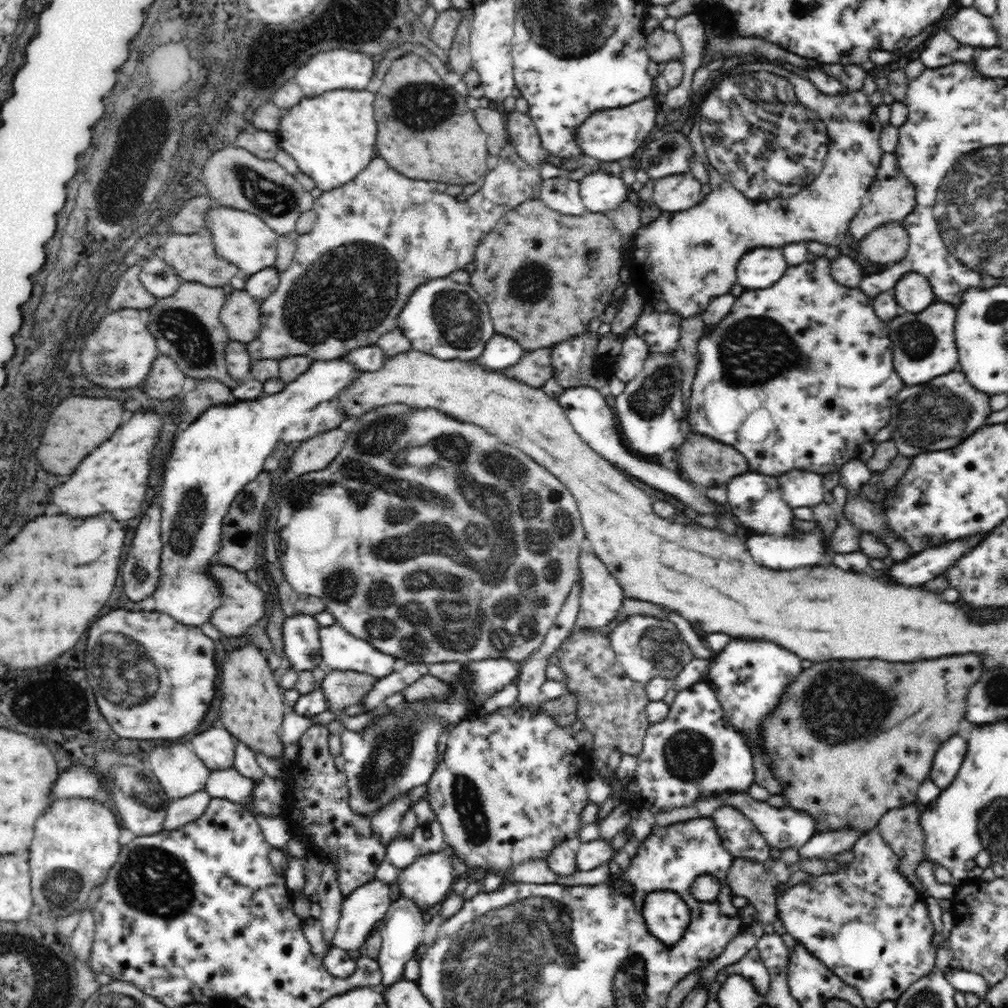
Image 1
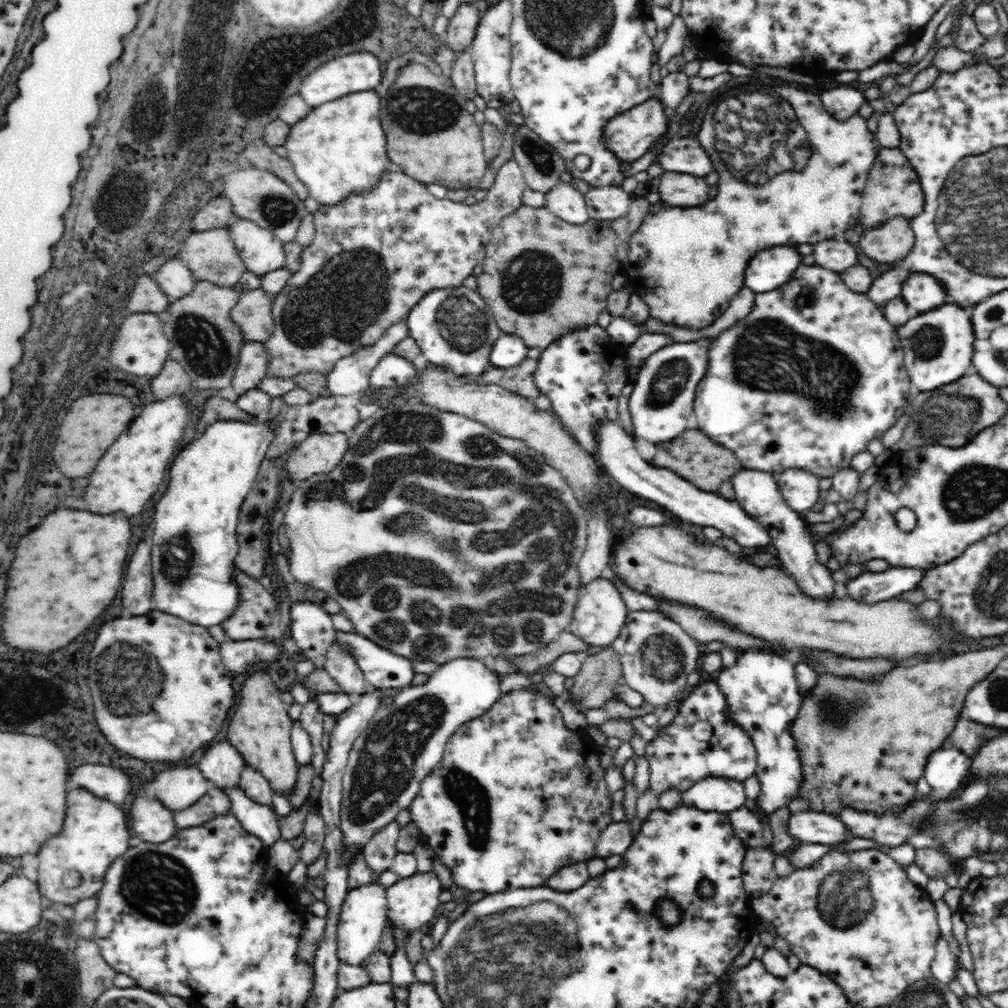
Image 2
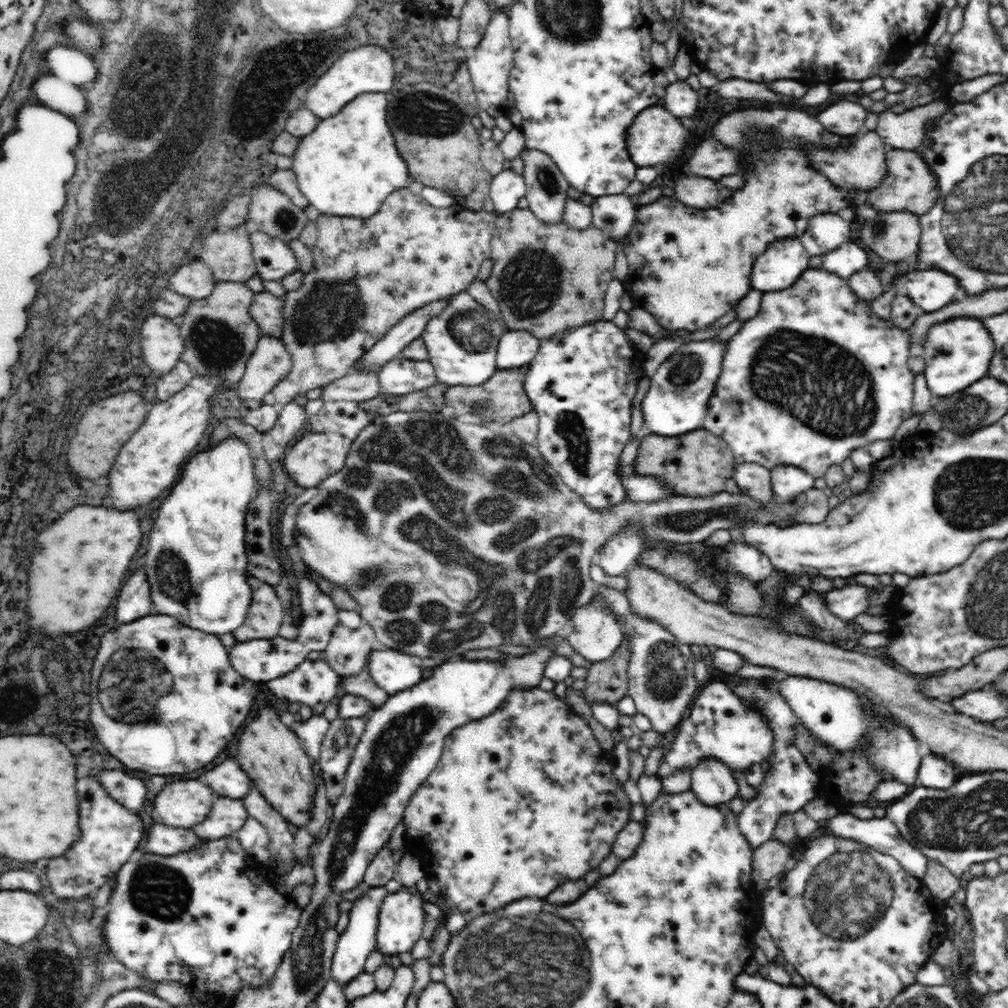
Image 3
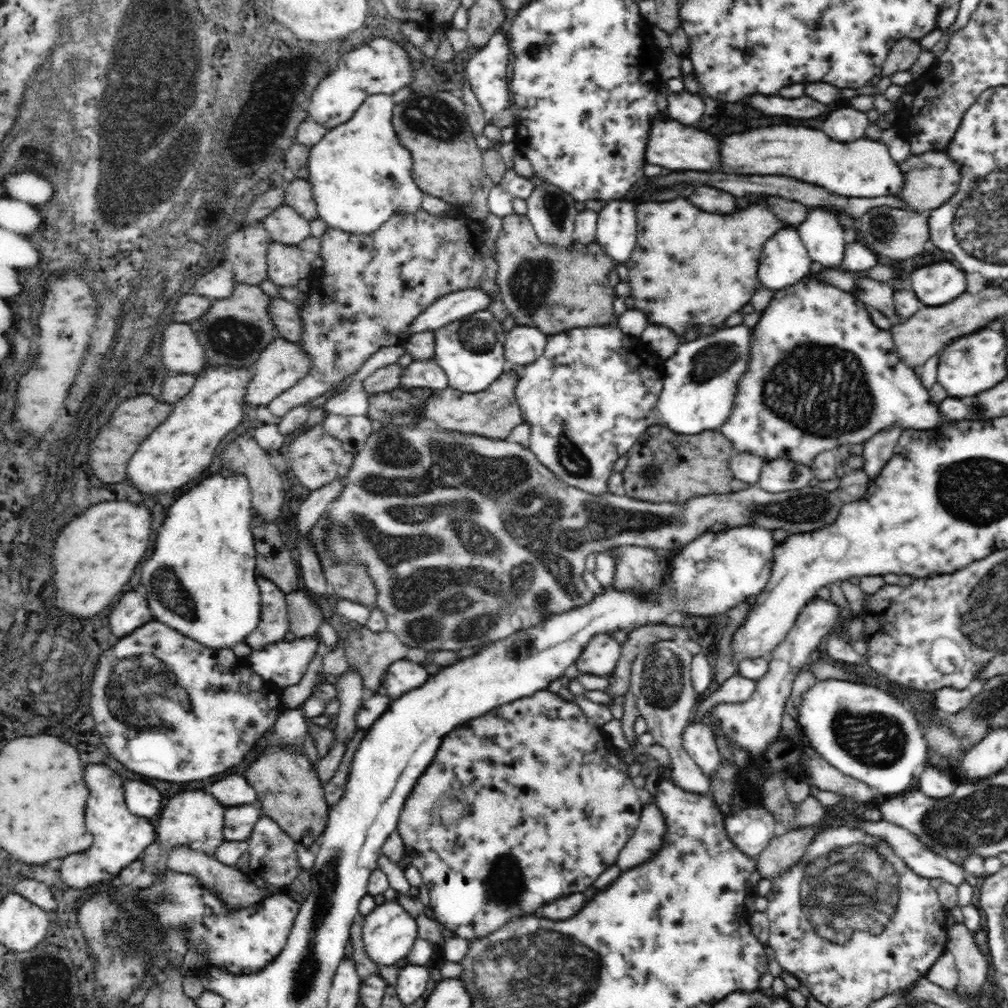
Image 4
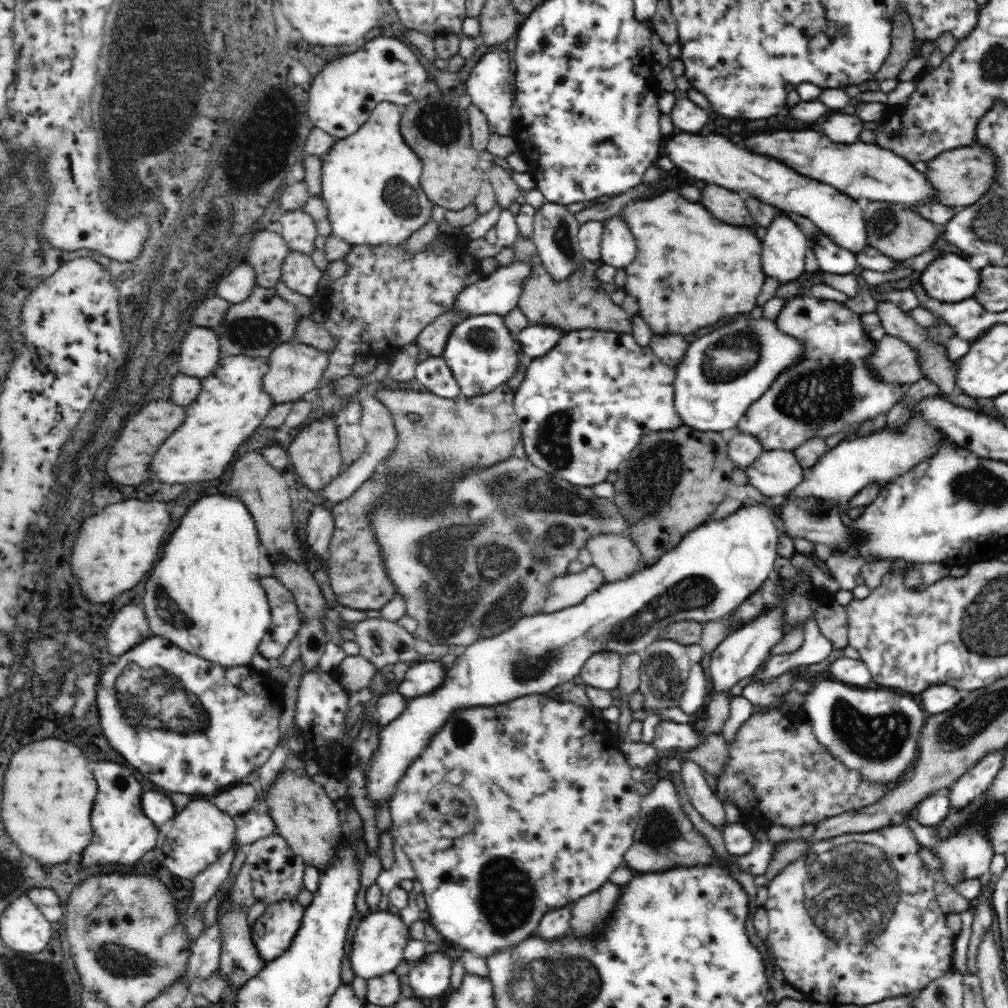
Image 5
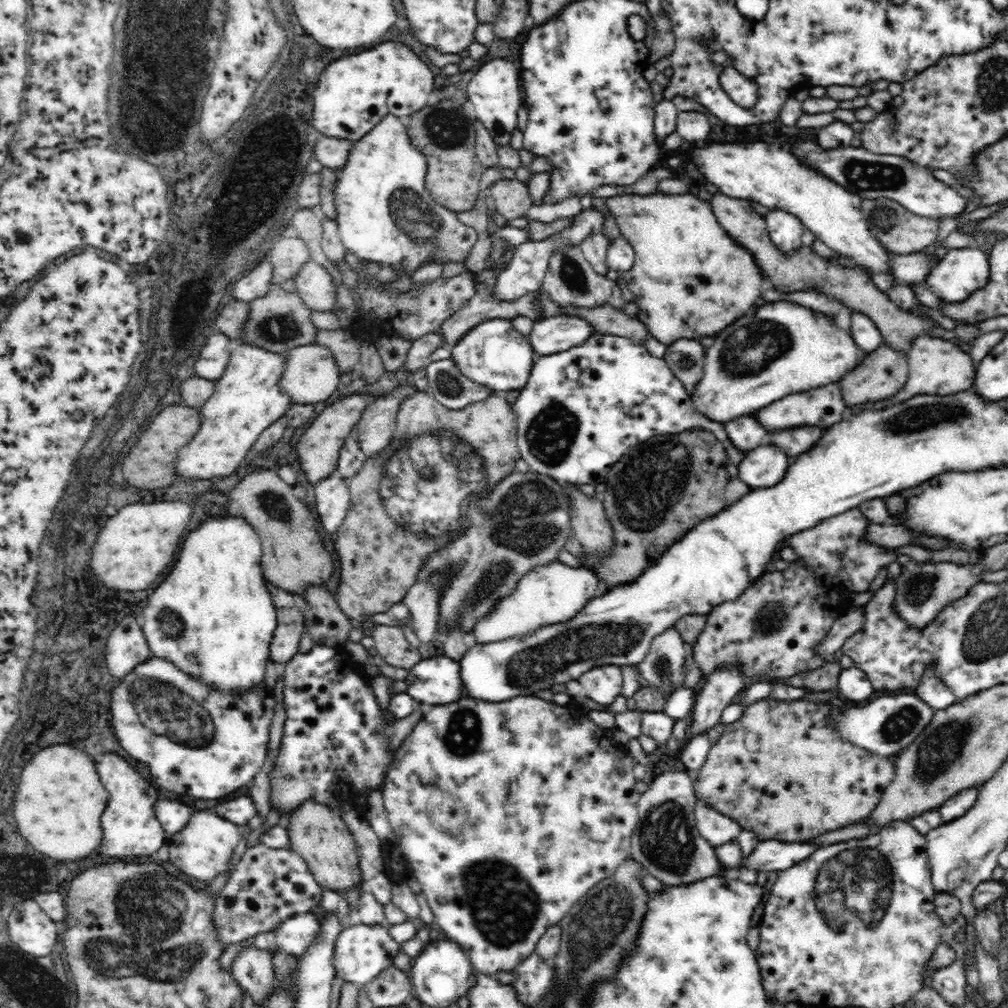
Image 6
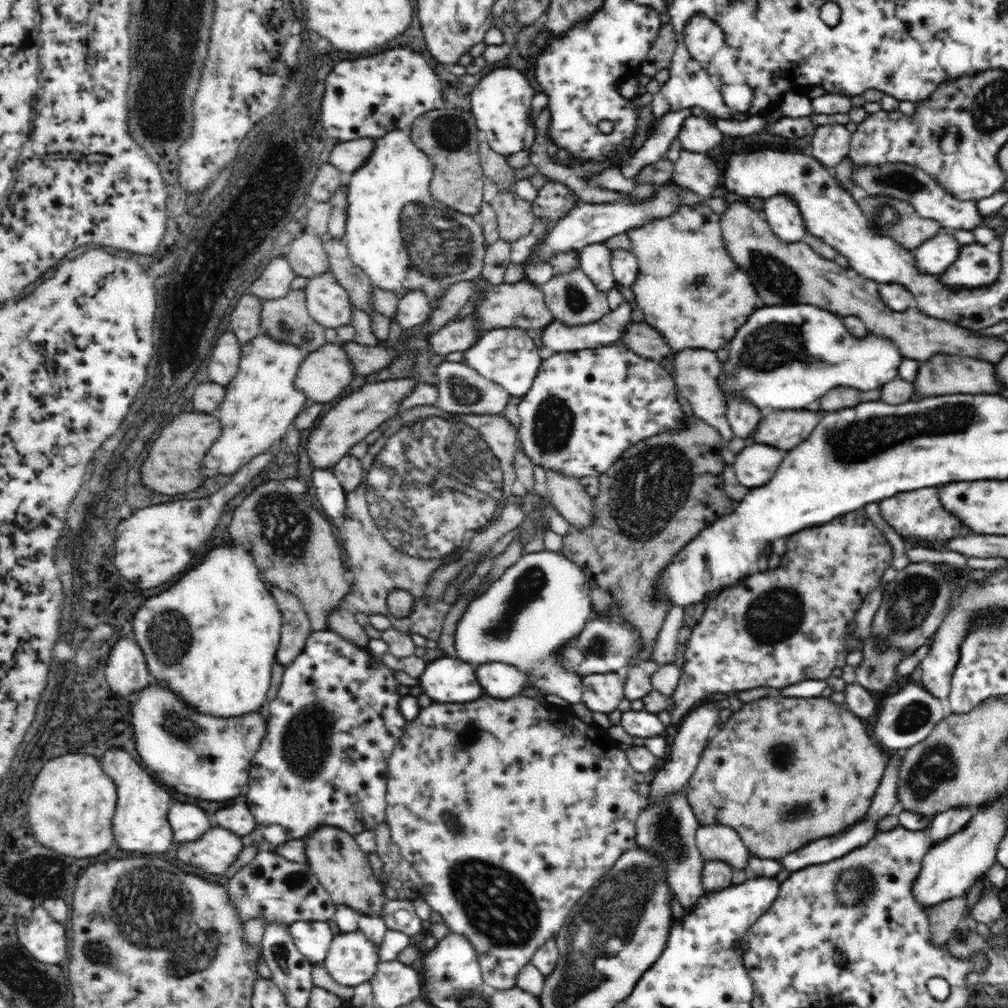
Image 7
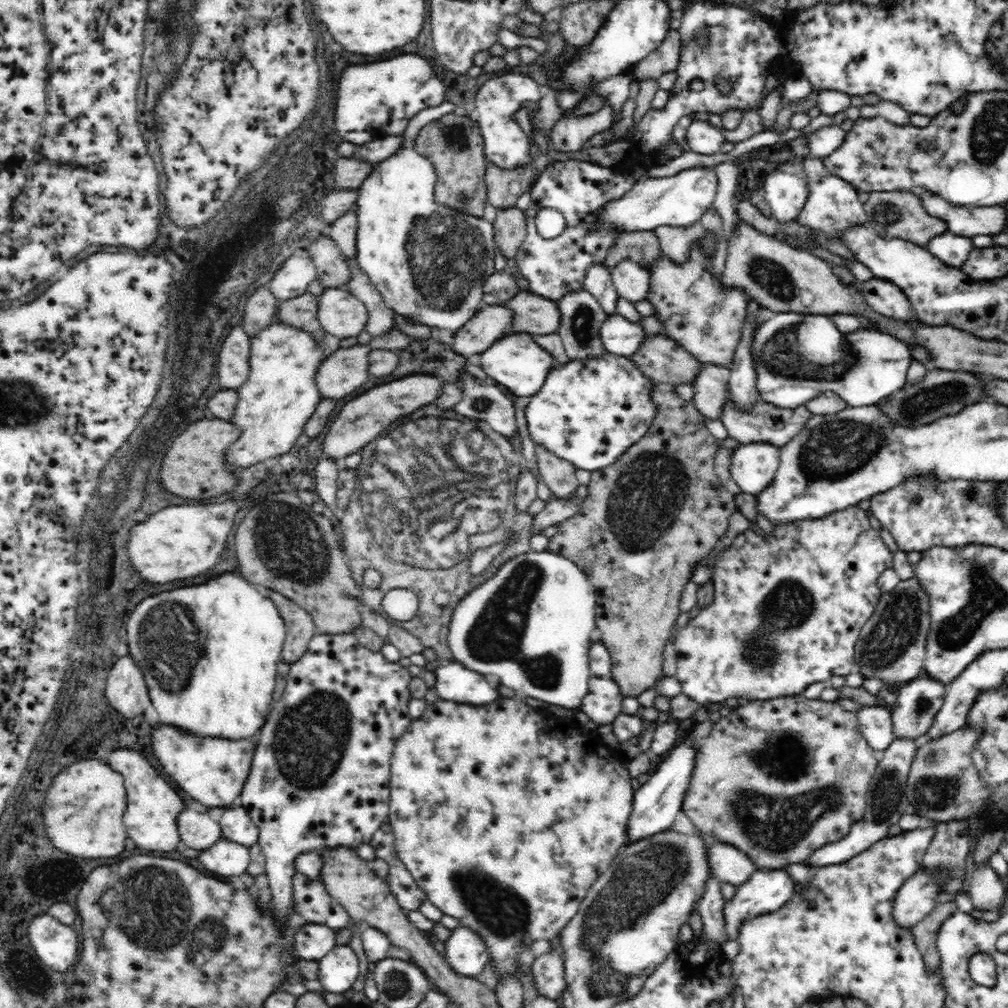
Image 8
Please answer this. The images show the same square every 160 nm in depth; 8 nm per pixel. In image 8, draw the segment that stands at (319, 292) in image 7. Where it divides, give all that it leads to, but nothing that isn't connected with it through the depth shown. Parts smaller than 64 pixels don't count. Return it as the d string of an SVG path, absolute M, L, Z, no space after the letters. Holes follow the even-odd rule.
M328 288L317 297L317 320L336 338L350 338L366 331L368 311L365 304L348 290Z

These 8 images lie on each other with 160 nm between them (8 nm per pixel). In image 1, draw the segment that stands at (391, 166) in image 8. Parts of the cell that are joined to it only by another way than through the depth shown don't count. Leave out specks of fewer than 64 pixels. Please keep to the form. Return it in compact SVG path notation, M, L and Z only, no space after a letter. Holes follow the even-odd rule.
M336 89L317 97L303 97L297 105L288 108L281 115L275 137L277 145L283 148L296 161L301 172L314 181L316 188L328 192L354 180L374 158L376 150L377 123L374 112L375 94L366 89Z

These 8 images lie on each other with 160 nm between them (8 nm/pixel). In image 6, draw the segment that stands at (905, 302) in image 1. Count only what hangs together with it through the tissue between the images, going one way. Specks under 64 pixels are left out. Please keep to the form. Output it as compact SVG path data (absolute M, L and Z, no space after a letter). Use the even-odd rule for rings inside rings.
M951 248L929 274L926 283L930 290L948 303L962 302L973 292L984 288L989 281L989 255L979 248Z

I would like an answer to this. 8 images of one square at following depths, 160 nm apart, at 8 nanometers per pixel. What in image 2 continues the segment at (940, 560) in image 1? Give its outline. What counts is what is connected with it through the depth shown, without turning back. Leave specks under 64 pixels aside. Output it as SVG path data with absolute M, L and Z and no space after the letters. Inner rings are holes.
M848 564L843 568L850 578L856 578L846 584L846 592L852 592L852 596L860 596L860 600L868 600L868 604L876 604L880 600L890 600L892 596L898 596L902 592L914 590L918 586L919 580L922 580L924 572L927 570L892 567L880 573L872 573L864 567L856 564Z

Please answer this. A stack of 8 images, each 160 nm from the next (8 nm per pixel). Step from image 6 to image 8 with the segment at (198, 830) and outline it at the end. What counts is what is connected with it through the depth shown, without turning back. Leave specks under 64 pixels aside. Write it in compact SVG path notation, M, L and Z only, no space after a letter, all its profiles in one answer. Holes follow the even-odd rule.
M224 836L210 848L199 851L198 862L204 868L220 876L240 876L248 870L250 864L249 848L232 842Z

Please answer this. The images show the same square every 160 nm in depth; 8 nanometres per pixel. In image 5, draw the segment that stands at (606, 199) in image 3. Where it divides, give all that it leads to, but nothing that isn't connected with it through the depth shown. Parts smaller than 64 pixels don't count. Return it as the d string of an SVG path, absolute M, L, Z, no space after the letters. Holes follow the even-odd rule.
M609 217L603 223L601 236L601 261L604 264L625 269L634 261L636 256L636 239L622 217Z

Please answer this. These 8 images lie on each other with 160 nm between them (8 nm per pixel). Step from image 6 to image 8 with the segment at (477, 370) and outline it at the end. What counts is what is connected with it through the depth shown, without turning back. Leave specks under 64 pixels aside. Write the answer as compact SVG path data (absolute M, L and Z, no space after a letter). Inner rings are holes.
M510 332L481 353L481 367L489 376L513 395L534 396L545 383L550 369L556 365L554 356L538 345L531 334Z

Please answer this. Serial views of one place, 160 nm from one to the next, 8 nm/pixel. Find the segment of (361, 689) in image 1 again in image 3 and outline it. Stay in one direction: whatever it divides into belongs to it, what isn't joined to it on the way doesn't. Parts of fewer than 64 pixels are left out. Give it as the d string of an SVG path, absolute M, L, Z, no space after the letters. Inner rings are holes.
M362 622L356 630L339 624L334 628L324 659L340 677L358 675L366 658L377 645L376 631Z

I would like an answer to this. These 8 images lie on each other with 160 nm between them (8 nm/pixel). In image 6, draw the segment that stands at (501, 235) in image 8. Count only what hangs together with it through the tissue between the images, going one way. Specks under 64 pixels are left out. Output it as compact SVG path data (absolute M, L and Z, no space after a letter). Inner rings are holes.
M503 179L490 186L487 194L492 195L496 212L502 216L506 226L516 219L528 219L529 210L535 205L529 188L518 179Z

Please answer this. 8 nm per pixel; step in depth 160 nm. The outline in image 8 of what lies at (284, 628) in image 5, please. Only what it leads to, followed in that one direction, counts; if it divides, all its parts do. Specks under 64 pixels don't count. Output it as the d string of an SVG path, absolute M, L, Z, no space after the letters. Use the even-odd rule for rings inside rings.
M268 588L262 590L279 610L280 617L286 626L286 637L282 650L283 662L295 663L308 651L310 640L318 634L312 616L303 610L295 601L288 599L279 592L272 592Z

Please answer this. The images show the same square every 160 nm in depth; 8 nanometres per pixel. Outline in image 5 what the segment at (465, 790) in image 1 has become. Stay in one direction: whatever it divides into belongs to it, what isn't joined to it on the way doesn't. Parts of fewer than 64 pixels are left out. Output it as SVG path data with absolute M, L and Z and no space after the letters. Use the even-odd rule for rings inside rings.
M527 695L524 697L519 697L511 702L504 704L493 705L492 707L460 707L459 711L454 711L450 716L448 716L448 720L444 724L442 728L434 736L432 736L431 740L432 744L428 746L428 748L424 748L424 754L419 756L414 763L411 764L407 768L406 774L402 776L402 778L398 782L398 786L395 788L394 794L391 796L391 803L389 804L389 810L391 812L391 819L394 824L392 824L390 832L393 834L394 841L403 846L404 852L408 855L410 862L412 863L413 869L415 870L416 879L420 881L420 884L423 886L423 895L425 897L425 901L427 904L427 911L425 913L425 919L433 927L443 934L444 938L448 938L448 940L452 940L452 942L458 944L458 946L462 946L465 952L474 952L476 956L480 958L487 959L489 956L493 954L499 953L500 951L505 951L506 949L510 949L513 946L519 945L523 943L528 937L534 934L535 930L538 928L539 920L549 912L553 910L558 910L559 908L564 908L568 904L574 904L577 900L580 900L580 897L586 896L588 893L595 892L598 888L601 888L606 882L610 881L610 874L614 872L616 868L619 866L623 866L625 864L624 855L625 852L632 846L633 843L633 834L635 832L635 827L637 826L637 816L640 812L640 792L636 791L634 786L634 780L630 775L631 765L629 762L623 757L622 752L619 750L619 742L615 735L611 734L606 722L602 722L601 720L594 717L594 715L589 712L586 708L582 708L580 706L576 706L576 704L572 704L569 701L558 701L555 699L550 699L543 695ZM438 782L450 782L450 784L456 784L456 786L462 786L470 796L472 796L472 800L474 800L474 804L476 804L476 808L478 808L478 822L476 822L476 826L474 826L474 830L472 832L468 832L468 834L464 834L462 838L454 838L454 840L450 840L450 838L440 838L440 844L434 844L434 854L430 854L428 856L428 850L432 848L432 844L430 842L436 842L434 840L434 836L428 832L428 828L426 828L426 824L424 824L424 820L420 820L420 812L422 812L422 808L424 808L424 800L426 800L426 794L428 794L428 786L436 786ZM402 828L408 828L410 830L410 836L412 836L412 832L416 834L420 834L420 838L416 838L416 836L412 836L410 840L412 842L406 842L406 838L404 836L408 836L408 834L402 834Z

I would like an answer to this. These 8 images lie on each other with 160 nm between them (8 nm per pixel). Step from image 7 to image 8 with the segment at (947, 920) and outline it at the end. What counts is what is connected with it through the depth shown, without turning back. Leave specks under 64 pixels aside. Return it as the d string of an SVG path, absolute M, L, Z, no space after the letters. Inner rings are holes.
M951 899L937 904L916 926L910 929L912 941L923 955L928 970L939 968L940 955L936 951L936 934L948 916L958 911L956 904Z

